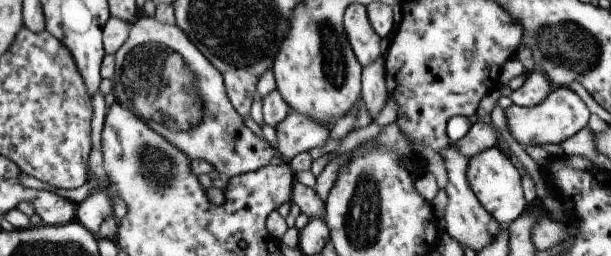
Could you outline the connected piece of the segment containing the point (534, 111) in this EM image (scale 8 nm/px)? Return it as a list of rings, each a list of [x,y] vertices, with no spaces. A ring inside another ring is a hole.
[[[557,86],[552,87],[550,93],[538,105],[524,107],[511,104],[503,109],[503,114],[512,139],[521,147],[526,147],[548,145],[548,143],[561,144],[586,127],[589,111],[579,95],[567,87]]]

